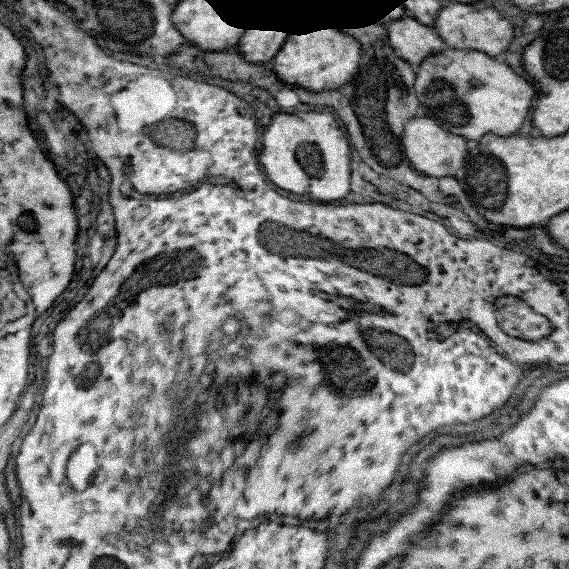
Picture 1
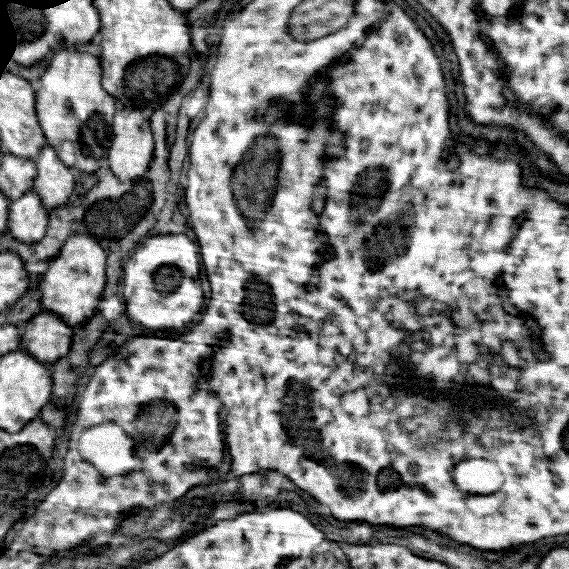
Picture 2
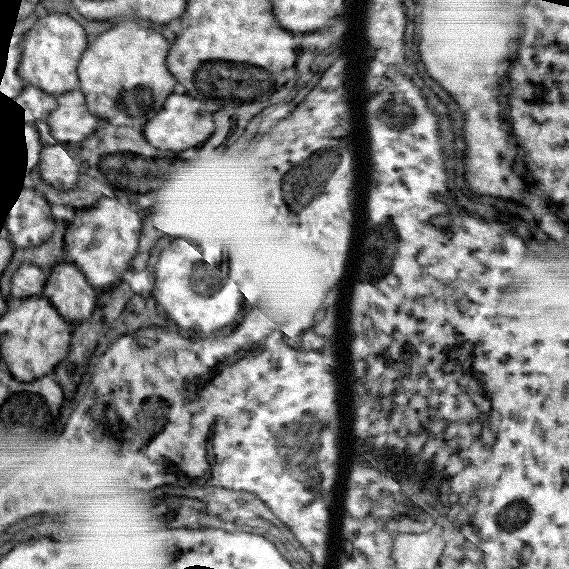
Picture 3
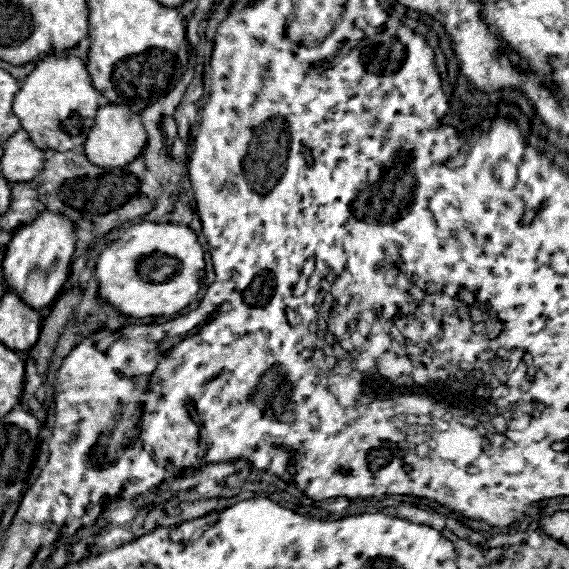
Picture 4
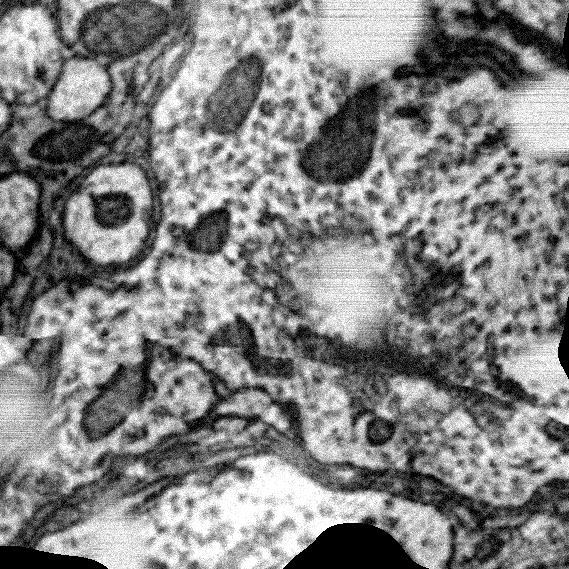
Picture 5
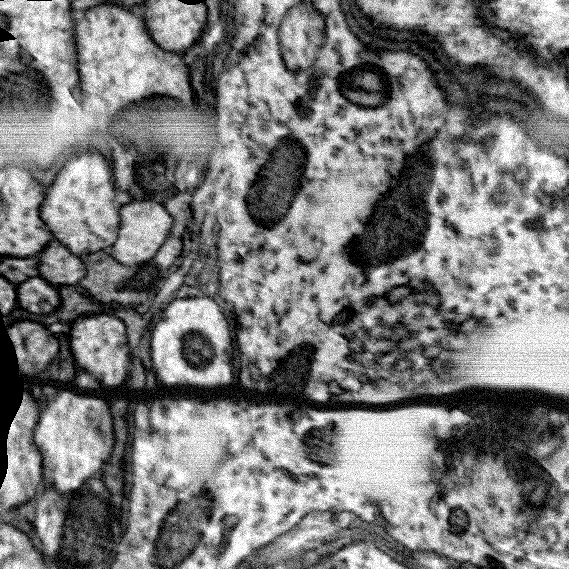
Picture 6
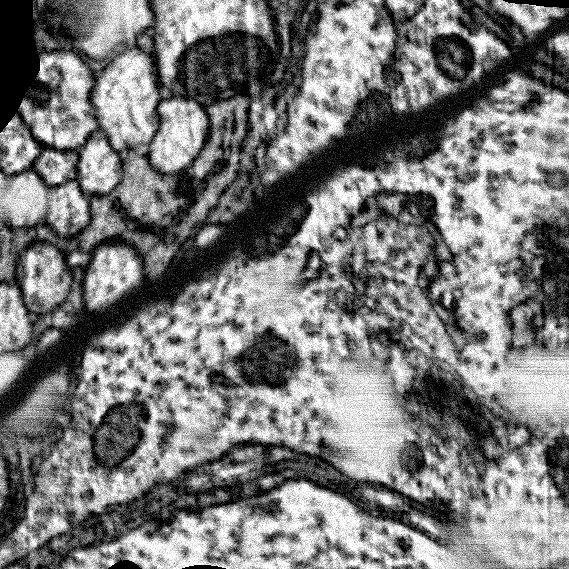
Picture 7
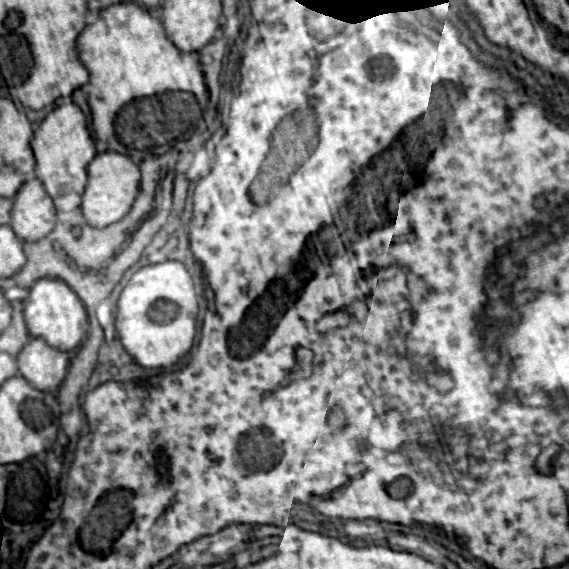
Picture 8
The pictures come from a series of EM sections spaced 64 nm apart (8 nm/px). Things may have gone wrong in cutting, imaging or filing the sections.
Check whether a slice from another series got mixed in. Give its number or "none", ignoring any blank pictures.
none

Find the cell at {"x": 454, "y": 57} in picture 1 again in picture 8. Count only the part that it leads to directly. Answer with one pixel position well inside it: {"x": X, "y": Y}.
{"x": 63, "y": 147}

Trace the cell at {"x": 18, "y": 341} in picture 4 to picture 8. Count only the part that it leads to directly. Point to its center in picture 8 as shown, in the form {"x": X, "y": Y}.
{"x": 47, "y": 368}

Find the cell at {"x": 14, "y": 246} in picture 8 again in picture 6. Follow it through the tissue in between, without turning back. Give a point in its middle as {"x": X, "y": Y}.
{"x": 38, "y": 295}

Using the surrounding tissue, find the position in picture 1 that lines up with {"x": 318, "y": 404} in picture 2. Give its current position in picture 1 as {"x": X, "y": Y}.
{"x": 172, "y": 284}

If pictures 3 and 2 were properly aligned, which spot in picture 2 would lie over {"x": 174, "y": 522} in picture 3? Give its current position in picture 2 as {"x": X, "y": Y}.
{"x": 213, "y": 527}

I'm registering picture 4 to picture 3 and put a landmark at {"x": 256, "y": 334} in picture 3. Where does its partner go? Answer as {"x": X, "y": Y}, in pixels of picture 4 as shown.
{"x": 221, "y": 302}

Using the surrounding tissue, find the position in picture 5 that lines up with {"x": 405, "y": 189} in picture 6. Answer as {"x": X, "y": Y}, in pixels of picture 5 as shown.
{"x": 354, "y": 104}

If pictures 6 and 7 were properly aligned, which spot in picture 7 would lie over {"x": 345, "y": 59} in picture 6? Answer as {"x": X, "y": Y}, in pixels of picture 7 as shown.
{"x": 441, "y": 27}

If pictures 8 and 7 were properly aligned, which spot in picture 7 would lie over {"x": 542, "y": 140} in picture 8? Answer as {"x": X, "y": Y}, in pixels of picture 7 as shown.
{"x": 567, "y": 124}

